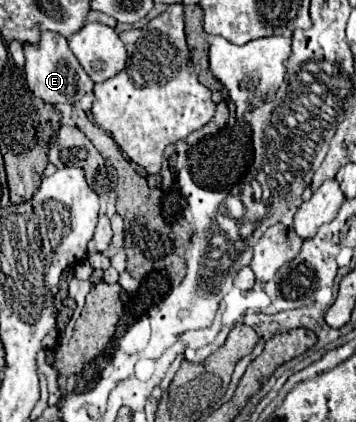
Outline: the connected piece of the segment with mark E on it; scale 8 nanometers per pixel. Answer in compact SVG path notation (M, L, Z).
M42 31L42 39L38 45L24 45L26 53L26 83L28 89L42 99L44 103L58 105L58 103L76 103L86 93L92 91L94 83L86 75L86 71L80 67L72 51L68 49L68 41L52 31Z

